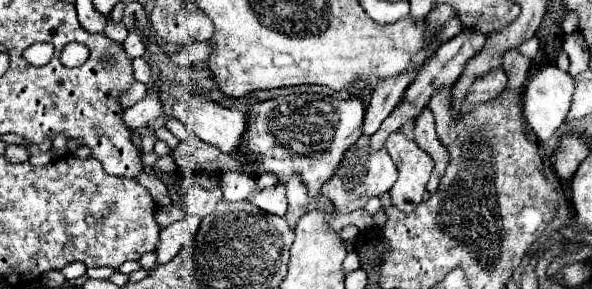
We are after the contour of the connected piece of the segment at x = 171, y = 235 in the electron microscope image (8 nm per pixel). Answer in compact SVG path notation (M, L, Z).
M185 215L185 219L163 227L157 243L157 263L171 261L179 249L187 247L199 229L199 223L201 223L199 217Z

